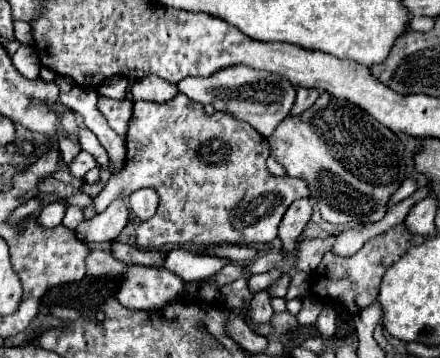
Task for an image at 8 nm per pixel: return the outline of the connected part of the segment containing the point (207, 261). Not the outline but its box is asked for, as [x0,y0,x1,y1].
[162,248,226,282]

